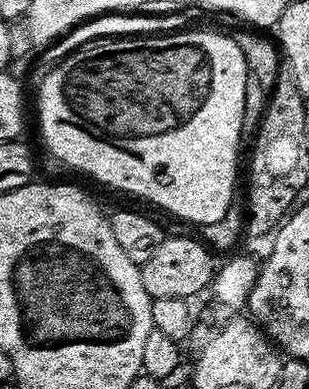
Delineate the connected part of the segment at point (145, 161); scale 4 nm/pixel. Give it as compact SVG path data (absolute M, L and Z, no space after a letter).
M178 30L175 34L154 34L151 38L98 38L95 42L90 42L87 46L82 46L79 50L74 50L59 66L54 66L46 74L46 79L42 82L42 87L38 90L38 122L42 125L42 138L46 141L46 146L63 162L66 166L71 166L74 170L83 170L86 174L91 174L98 182L103 182L106 186L111 186L114 190L123 190L126 194L135 194L138 198L143 198L146 202L151 202L154 206L159 206L162 210L167 210L170 214L175 214L178 218L183 218L186 222L198 222L199 227L208 224L216 224L224 212L228 212L228 204L236 196L234 181L238 178L240 163L238 160L238 145L240 144L240 132L242 131L242 121L244 120L244 92L246 91L246 57L244 52L236 44L236 40L229 33L221 34L218 30Z

